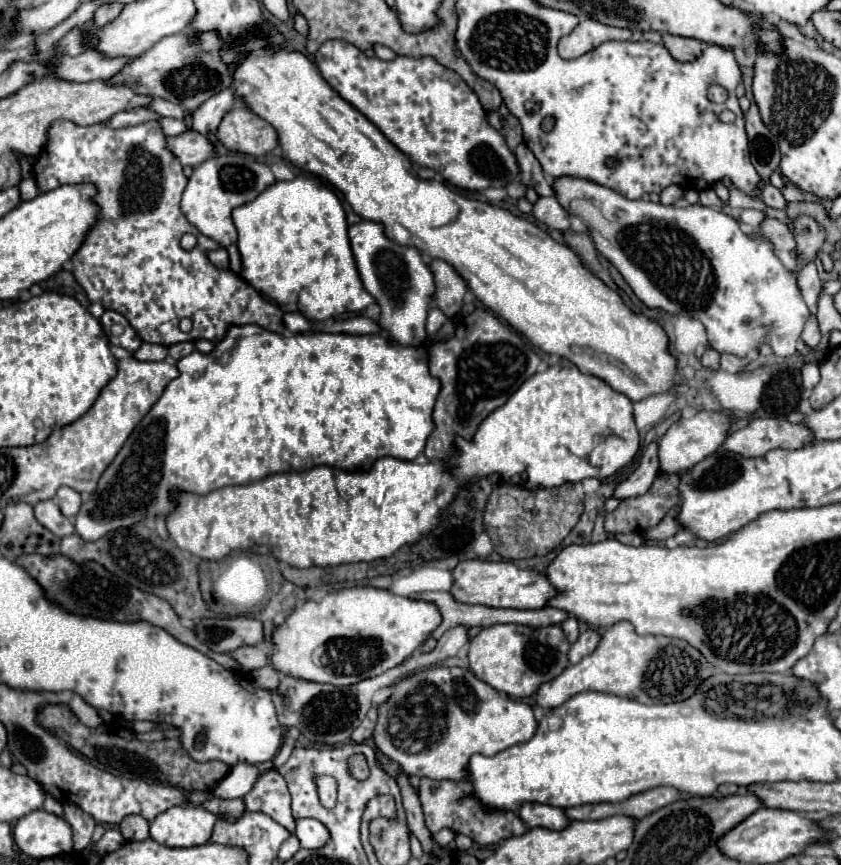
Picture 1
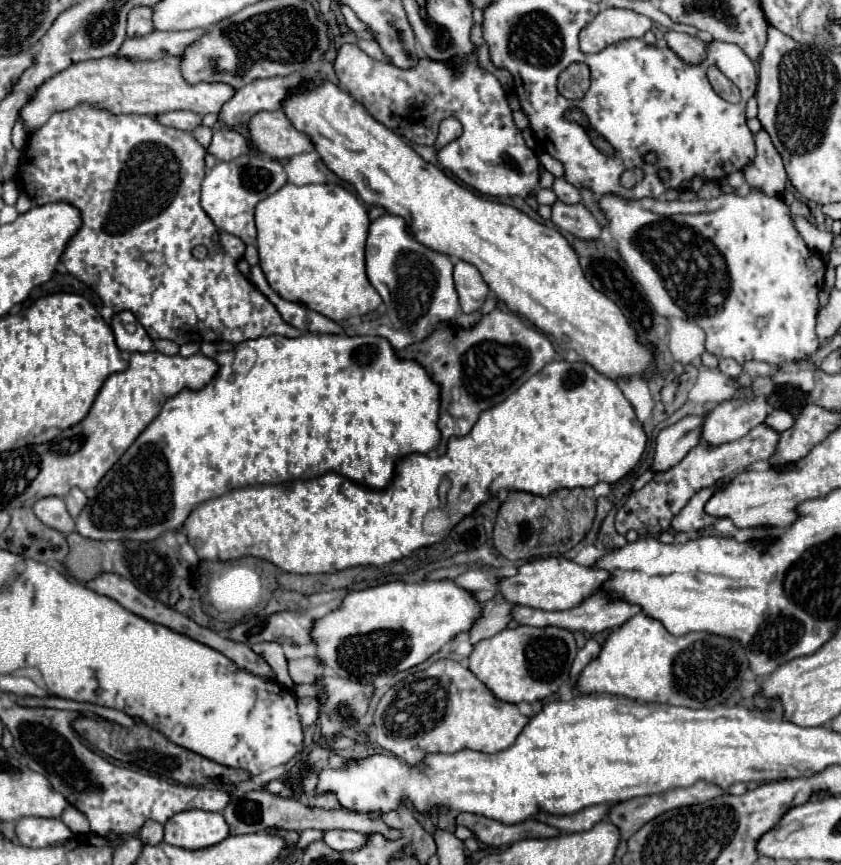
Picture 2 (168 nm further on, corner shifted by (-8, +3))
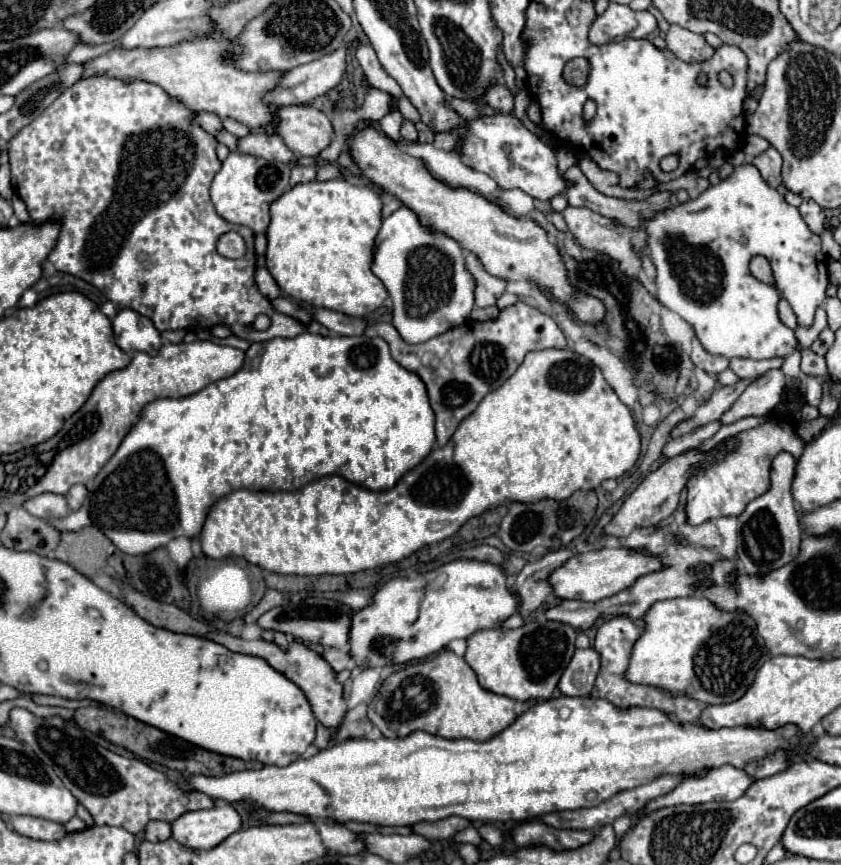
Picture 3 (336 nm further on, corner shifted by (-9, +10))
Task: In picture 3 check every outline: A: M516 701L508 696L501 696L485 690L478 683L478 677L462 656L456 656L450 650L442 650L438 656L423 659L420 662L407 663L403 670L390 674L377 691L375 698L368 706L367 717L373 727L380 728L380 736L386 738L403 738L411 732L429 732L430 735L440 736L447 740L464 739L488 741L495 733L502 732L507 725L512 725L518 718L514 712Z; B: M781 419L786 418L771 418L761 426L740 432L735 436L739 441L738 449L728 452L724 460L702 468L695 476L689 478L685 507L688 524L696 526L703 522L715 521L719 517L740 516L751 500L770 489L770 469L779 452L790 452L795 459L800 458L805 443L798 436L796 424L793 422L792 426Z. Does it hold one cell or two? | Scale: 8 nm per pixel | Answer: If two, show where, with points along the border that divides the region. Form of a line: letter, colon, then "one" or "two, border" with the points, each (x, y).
A: one
B: one

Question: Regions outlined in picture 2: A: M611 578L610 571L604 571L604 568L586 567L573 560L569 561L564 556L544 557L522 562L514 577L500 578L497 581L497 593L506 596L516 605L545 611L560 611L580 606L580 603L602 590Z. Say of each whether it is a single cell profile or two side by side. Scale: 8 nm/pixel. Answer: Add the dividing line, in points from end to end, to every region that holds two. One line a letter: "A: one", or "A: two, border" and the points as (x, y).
A: one

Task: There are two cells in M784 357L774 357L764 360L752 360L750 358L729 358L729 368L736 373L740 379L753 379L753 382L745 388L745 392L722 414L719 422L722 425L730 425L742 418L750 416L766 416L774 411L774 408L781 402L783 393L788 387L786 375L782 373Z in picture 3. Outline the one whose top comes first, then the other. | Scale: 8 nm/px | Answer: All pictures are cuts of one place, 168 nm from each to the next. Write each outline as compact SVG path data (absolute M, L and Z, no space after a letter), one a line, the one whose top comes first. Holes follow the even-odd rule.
M774 357L764 360L752 360L750 358L729 358L729 368L740 379L756 379L771 369L781 369L784 357Z
M771 369L753 379L745 388L745 392L722 414L719 422L722 425L730 425L750 416L771 416L770 413L781 402L788 387L785 377L782 369Z

